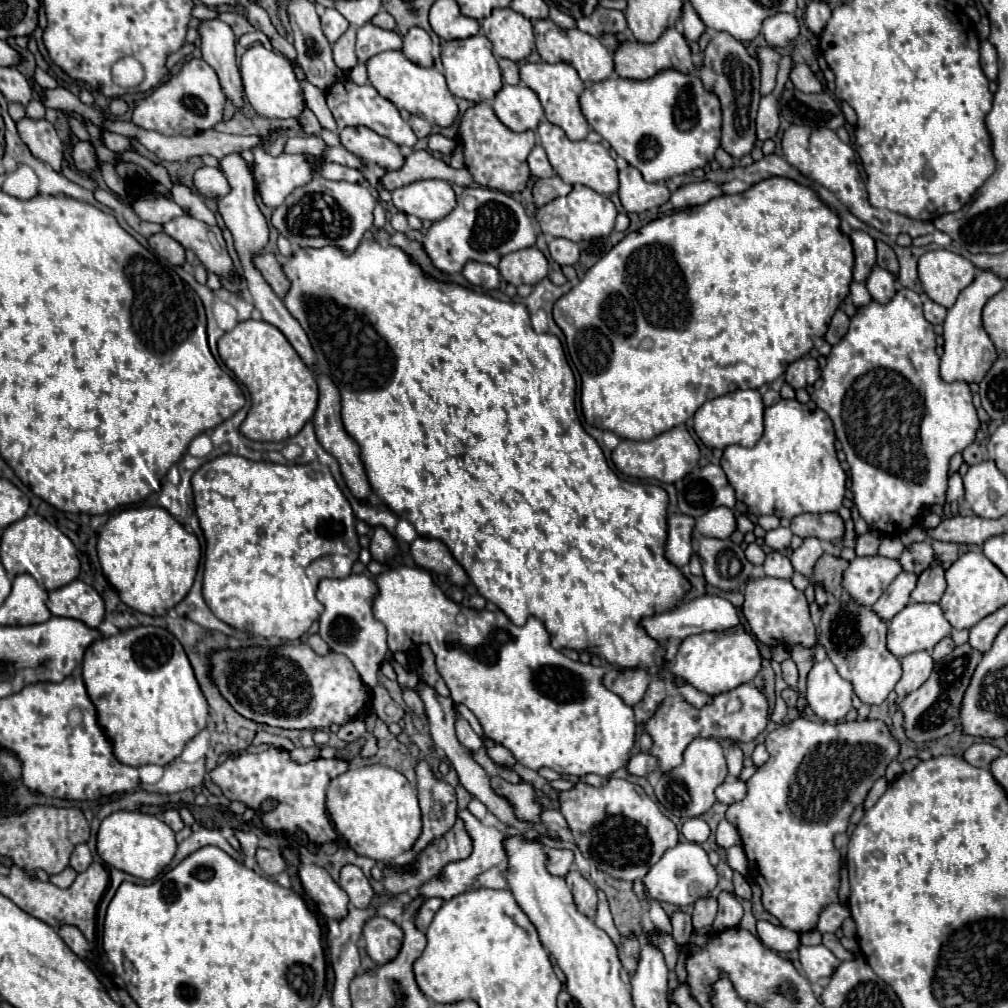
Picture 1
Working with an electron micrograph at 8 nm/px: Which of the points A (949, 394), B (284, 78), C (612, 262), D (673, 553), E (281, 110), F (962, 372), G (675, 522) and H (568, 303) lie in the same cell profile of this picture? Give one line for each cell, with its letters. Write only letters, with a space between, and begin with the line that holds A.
A
B E
C H
D G
F

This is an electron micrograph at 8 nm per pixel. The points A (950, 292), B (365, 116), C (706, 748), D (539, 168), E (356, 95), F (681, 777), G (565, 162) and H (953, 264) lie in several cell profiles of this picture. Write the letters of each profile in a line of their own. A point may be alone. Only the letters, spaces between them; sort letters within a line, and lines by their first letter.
A H
B E
C F
D
G

